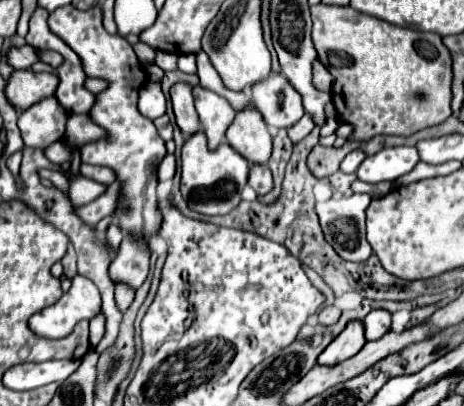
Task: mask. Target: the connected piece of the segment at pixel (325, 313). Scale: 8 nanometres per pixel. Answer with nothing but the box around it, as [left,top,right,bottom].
[317,306,341,326]

